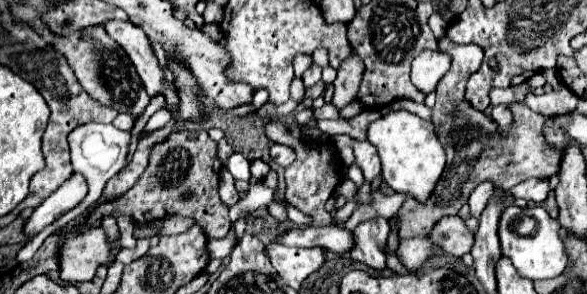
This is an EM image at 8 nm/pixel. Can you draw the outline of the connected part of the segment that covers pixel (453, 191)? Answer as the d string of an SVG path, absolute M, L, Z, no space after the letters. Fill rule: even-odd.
M446 34L438 40L440 52L450 54L452 58L450 70L444 74L444 78L438 82L436 90L436 104L432 108L432 122L436 126L438 140L442 142L448 162L446 170L436 184L436 190L432 198L426 202L426 206L420 206L412 200L404 200L398 214L398 236L400 238L410 238L416 234L430 234L434 224L444 218L458 214L458 210L468 202L470 192L480 184L480 182L494 182L502 186L504 190L510 190L512 186L528 180L528 178L550 178L560 170L560 156L554 150L548 150L544 146L544 136L540 136L540 130L544 126L542 114L530 110L528 106L522 104L512 104L510 110L514 114L514 124L512 130L508 132L506 138L500 136L498 124L488 118L484 112L478 112L468 104L465 99L465 87L468 78L476 72L483 61L484 54L478 46L472 44L454 44L452 40L446 38Z

